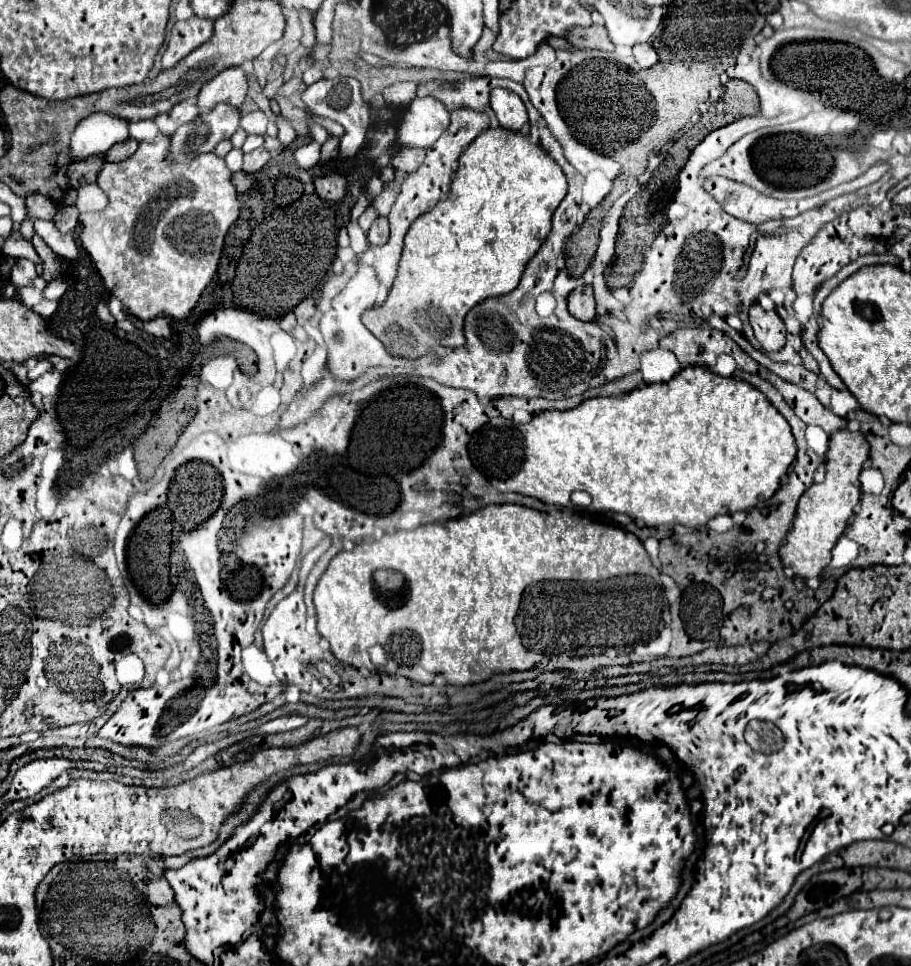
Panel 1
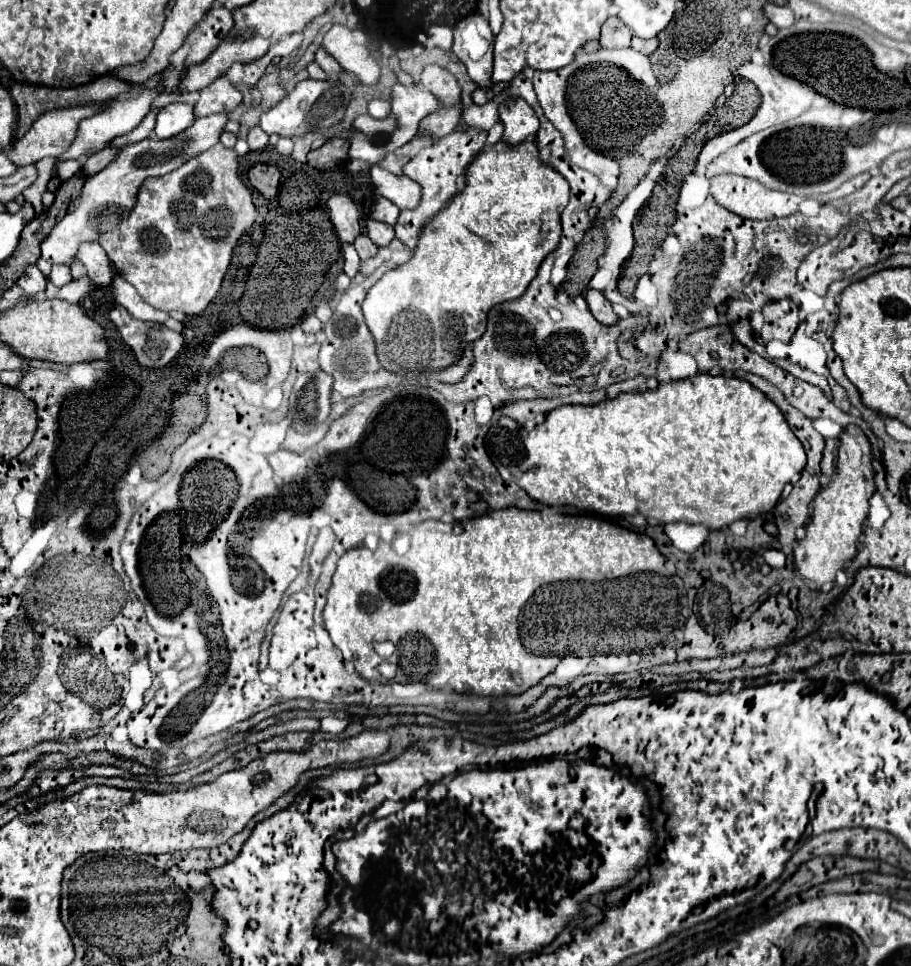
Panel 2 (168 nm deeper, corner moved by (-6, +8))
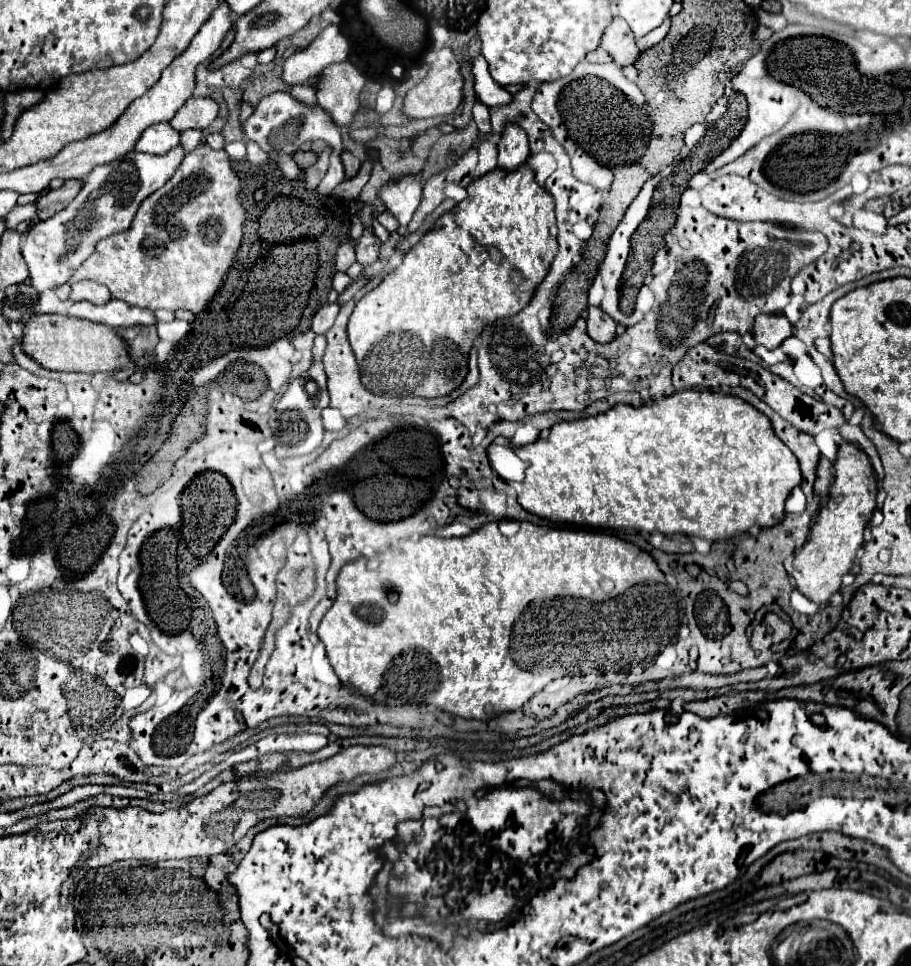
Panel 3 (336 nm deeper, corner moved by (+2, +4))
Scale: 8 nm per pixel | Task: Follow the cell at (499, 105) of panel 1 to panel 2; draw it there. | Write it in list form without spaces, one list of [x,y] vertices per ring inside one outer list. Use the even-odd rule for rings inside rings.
[[[507,98],[499,104],[499,118],[505,124],[503,140],[507,144],[523,142],[529,136],[537,134],[539,120],[533,112],[533,108],[523,102],[523,98]]]

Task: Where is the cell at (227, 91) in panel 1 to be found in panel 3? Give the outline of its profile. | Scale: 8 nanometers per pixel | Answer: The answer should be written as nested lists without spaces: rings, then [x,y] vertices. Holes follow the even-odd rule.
[[[189,98],[189,102],[185,102],[177,114],[169,120],[171,128],[175,128],[177,132],[185,132],[189,128],[195,130],[205,130],[219,114],[219,104],[211,98]]]

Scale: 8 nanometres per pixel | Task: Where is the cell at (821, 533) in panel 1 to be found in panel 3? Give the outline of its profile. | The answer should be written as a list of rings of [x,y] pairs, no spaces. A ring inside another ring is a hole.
[[[849,442],[839,444],[833,468],[835,480],[831,486],[829,500],[821,506],[817,514],[811,540],[805,542],[803,550],[795,556],[793,562],[795,570],[791,574],[795,578],[797,590],[819,606],[829,604],[831,596],[841,590],[843,576],[849,574],[857,550],[863,546],[863,532],[877,508],[877,492],[879,492],[875,470],[871,468],[871,462],[861,448]]]

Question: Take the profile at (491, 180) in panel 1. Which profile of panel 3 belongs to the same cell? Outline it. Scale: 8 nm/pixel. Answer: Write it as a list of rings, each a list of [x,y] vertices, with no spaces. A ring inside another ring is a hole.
[[[521,164],[517,172],[503,172],[503,170],[493,170],[489,174],[485,174],[483,178],[473,180],[467,186],[467,198],[463,202],[459,202],[451,212],[443,214],[435,228],[431,232],[427,232],[403,258],[403,264],[399,268],[395,268],[391,274],[385,276],[385,280],[371,290],[369,294],[365,294],[349,320],[347,326],[347,338],[349,344],[353,348],[353,354],[357,358],[359,364],[359,372],[361,372],[361,382],[363,386],[379,396],[419,396],[419,398],[439,398],[439,396],[447,396],[451,394],[455,388],[461,386],[461,382],[467,376],[467,362],[469,362],[469,350],[475,342],[475,338],[481,334],[483,326],[505,318],[505,316],[513,316],[517,312],[521,312],[533,298],[537,286],[543,282],[543,278],[547,276],[551,262],[557,254],[557,220],[555,220],[555,206],[553,206],[553,198],[549,198],[547,190],[543,190],[543,186],[539,186],[535,182],[535,174],[527,164]]]

